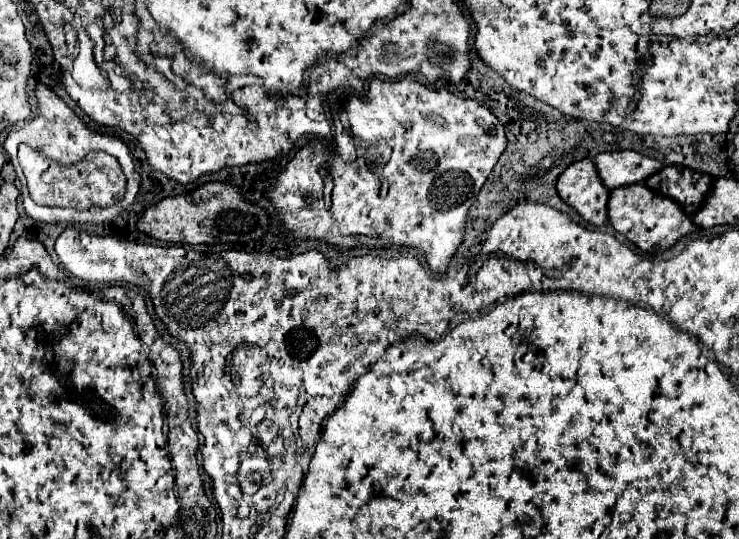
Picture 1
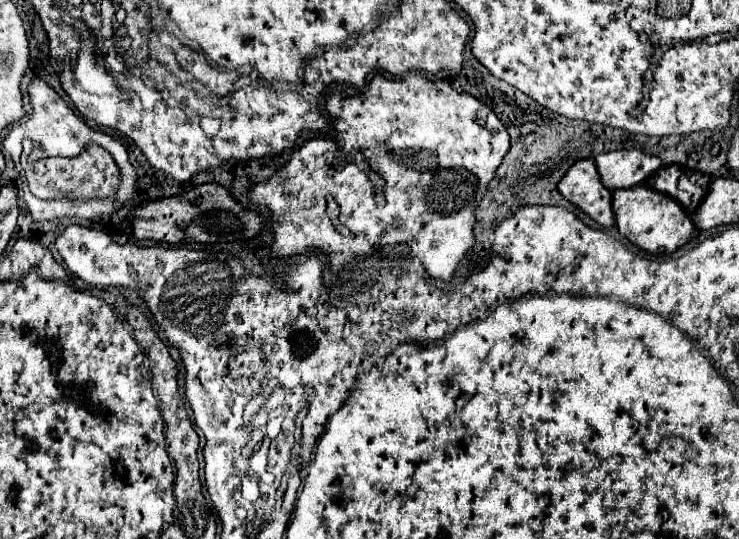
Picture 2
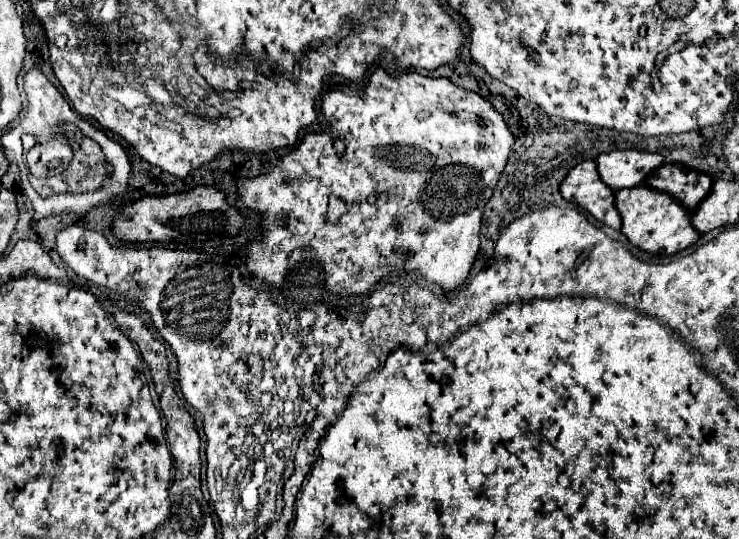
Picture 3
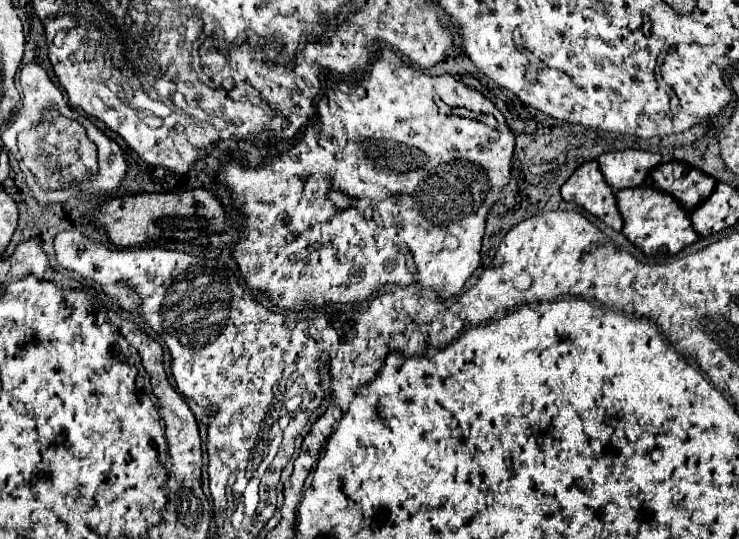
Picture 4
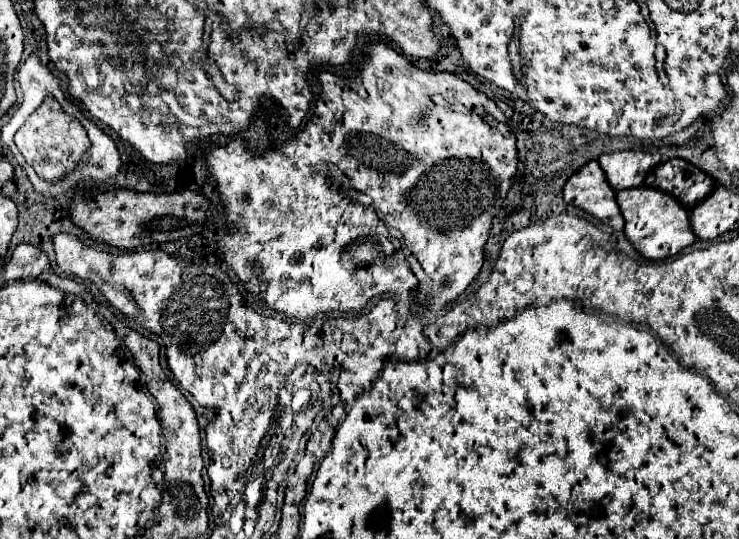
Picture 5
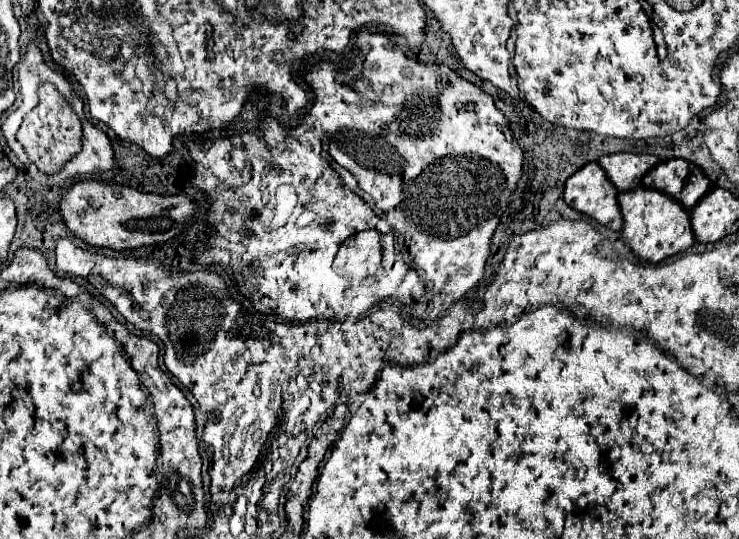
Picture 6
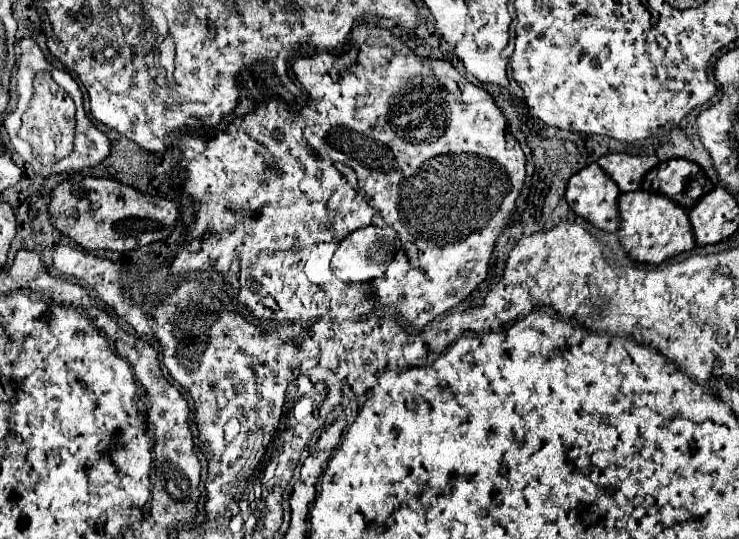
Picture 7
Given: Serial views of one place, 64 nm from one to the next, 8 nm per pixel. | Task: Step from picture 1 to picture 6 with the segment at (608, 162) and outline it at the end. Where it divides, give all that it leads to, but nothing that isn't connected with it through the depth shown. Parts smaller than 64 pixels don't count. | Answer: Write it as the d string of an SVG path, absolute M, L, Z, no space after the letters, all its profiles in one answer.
M618 152L608 154L598 160L598 164L604 168L606 176L612 180L612 184L618 190L634 190L640 186L644 174L652 170L660 162L658 156L652 154L630 154L630 152Z

